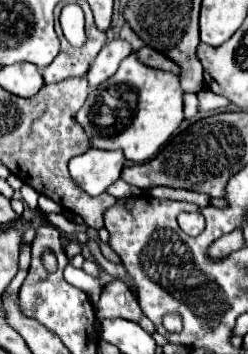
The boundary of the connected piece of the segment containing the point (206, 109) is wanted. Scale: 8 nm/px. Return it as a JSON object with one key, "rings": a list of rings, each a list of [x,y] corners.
{"rings":[[[203,88],[197,93],[199,101],[199,111],[196,117],[191,119],[192,124],[196,121],[218,113],[221,109],[226,108],[230,102],[225,97],[216,95],[210,89]]]}

